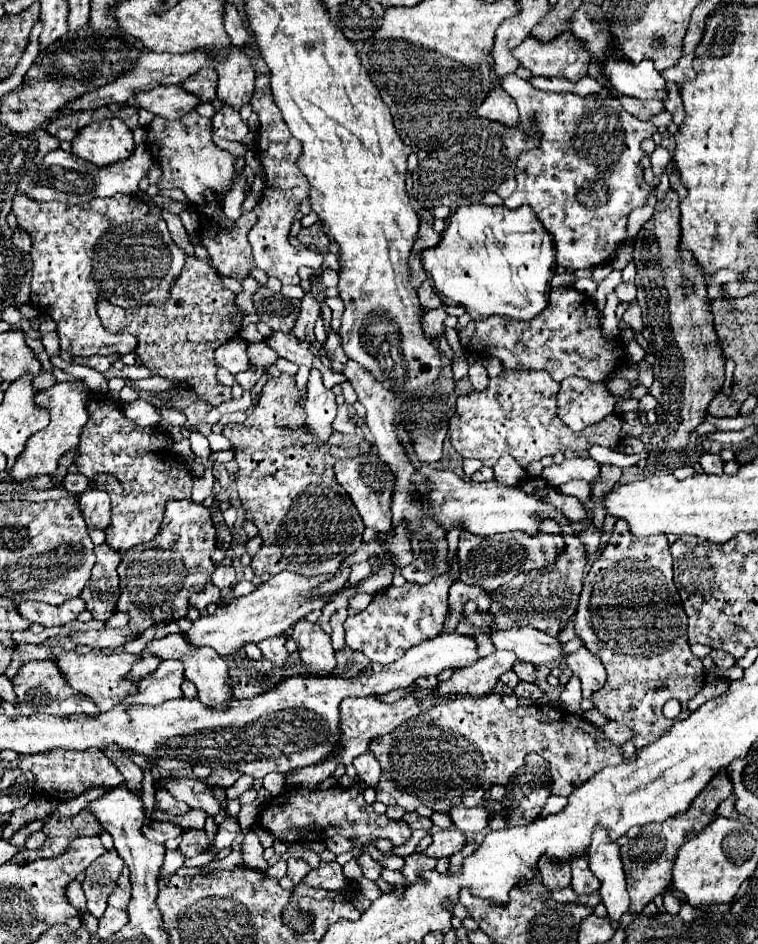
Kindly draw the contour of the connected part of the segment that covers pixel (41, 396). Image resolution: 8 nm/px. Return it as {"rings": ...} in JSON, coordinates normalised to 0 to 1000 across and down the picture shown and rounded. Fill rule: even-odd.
{"rings":[[[84,404],[84,406],[74,406],[58,414],[53,414],[47,418],[47,427],[53,431],[61,431],[66,438],[66,448],[61,454],[45,459],[40,463],[40,467],[34,469],[34,476],[29,478],[29,482],[21,486],[13,503],[18,510],[32,510],[42,503],[74,503],[74,495],[77,495],[77,486],[98,476],[106,469],[106,461],[108,461],[108,452],[116,448],[116,435],[113,435],[113,427],[121,418],[121,412],[116,412],[111,408],[111,404]]]}

